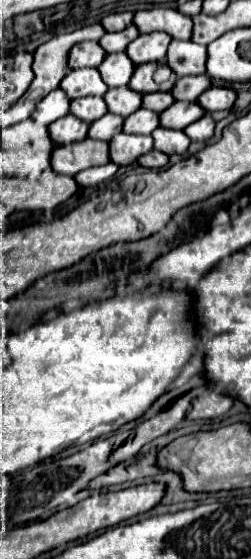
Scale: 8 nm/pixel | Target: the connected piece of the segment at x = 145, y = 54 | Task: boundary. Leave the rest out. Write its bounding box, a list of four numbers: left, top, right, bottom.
[126,33,172,65]

